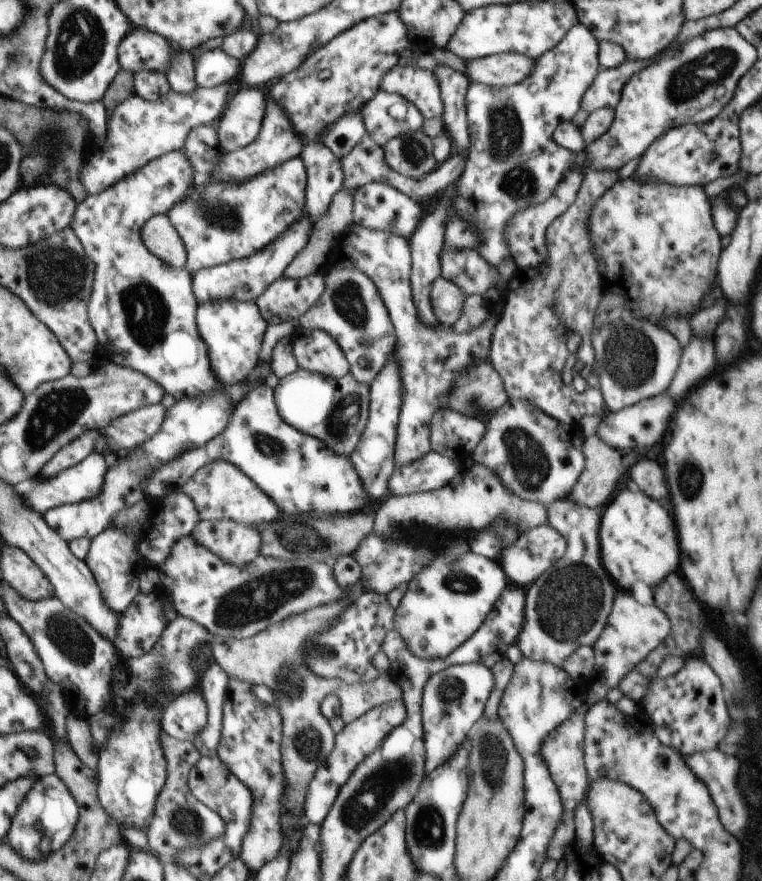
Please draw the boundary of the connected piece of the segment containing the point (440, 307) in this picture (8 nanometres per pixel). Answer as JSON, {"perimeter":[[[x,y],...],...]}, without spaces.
{"perimeter":[[[440,275],[431,286],[430,302],[434,314],[444,327],[452,328],[460,318],[465,301],[463,292],[450,280]]]}

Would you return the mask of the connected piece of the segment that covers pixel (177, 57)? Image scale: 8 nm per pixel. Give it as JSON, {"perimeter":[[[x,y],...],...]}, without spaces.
{"perimeter":[[[176,47],[169,70],[165,73],[169,78],[169,85],[180,94],[189,95],[197,88],[195,81],[195,60],[191,51]]]}

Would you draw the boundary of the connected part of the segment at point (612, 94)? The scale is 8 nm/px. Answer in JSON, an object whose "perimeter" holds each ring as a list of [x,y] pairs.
{"perimeter":[[[654,57],[644,60],[626,59],[620,66],[600,68],[590,88],[584,93],[581,108],[589,114],[596,109],[615,110],[615,106],[620,102],[622,89],[630,77],[645,69],[654,60]]]}

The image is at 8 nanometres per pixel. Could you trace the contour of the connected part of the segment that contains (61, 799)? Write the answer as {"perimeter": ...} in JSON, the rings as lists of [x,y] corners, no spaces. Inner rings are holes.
{"perimeter":[[[56,774],[44,775],[32,785],[21,802],[4,841],[26,860],[37,861],[63,847],[73,835],[78,821],[79,806],[65,782]]]}

